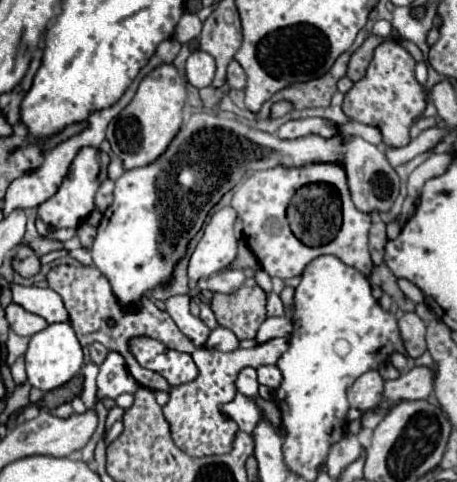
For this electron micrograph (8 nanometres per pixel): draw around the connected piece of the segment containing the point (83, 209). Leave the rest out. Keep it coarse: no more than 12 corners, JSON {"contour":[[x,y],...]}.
{"contour":[[82,147],[42,221],[76,229],[94,211],[110,157]]}

